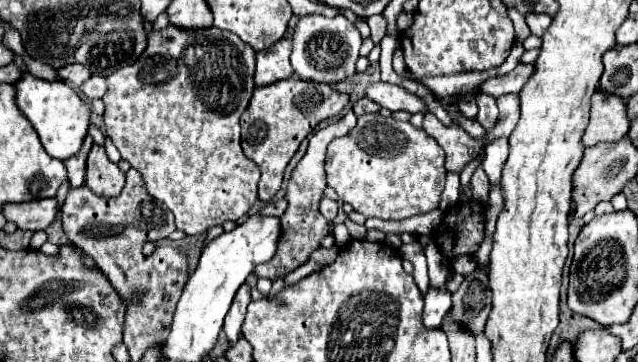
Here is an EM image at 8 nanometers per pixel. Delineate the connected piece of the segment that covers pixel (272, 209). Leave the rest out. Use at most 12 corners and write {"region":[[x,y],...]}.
{"region":[[285,198],[267,204],[259,214],[281,216],[287,208]]}

